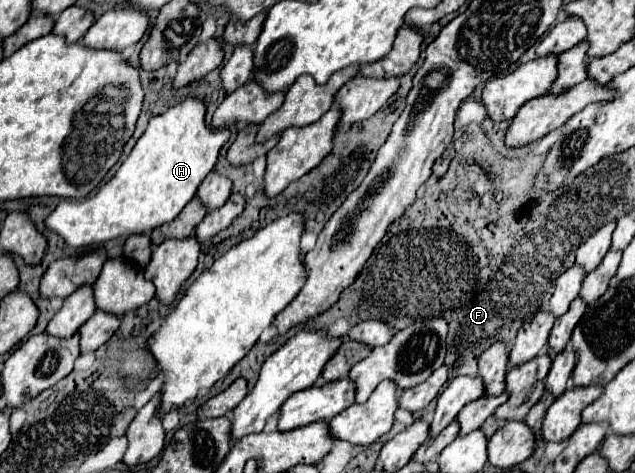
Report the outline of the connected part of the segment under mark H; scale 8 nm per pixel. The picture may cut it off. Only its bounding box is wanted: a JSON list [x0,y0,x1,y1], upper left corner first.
[45,98,229,250]

